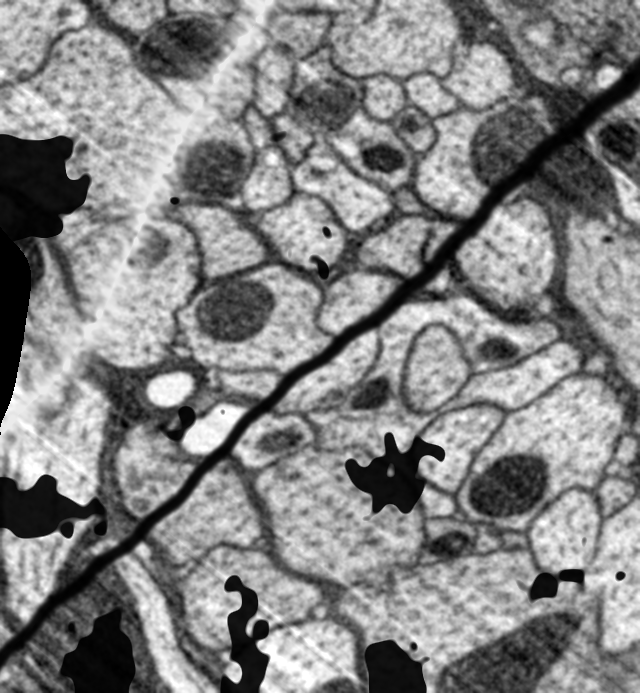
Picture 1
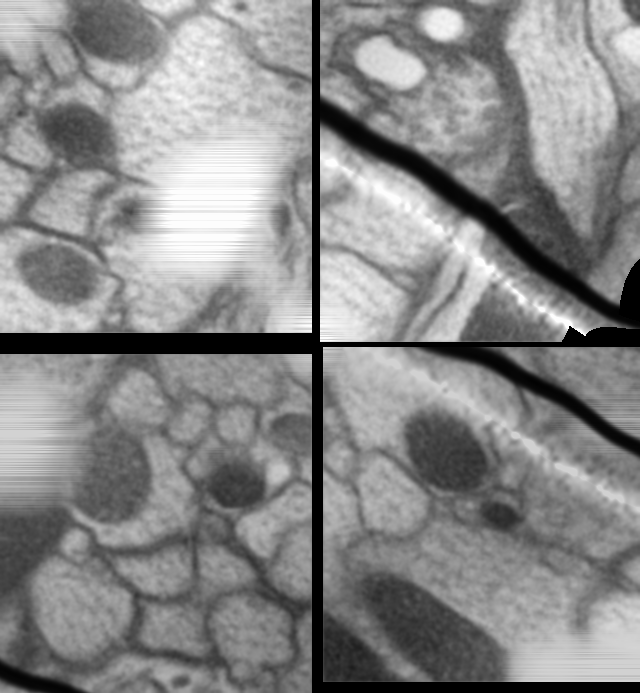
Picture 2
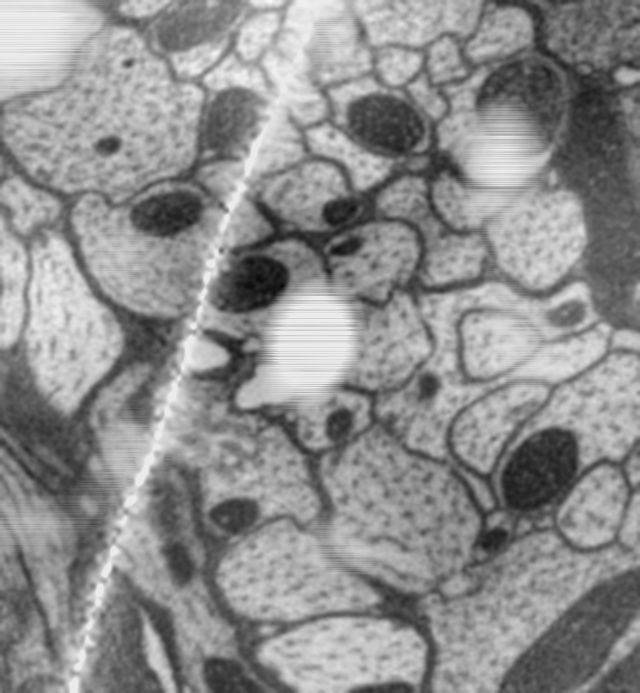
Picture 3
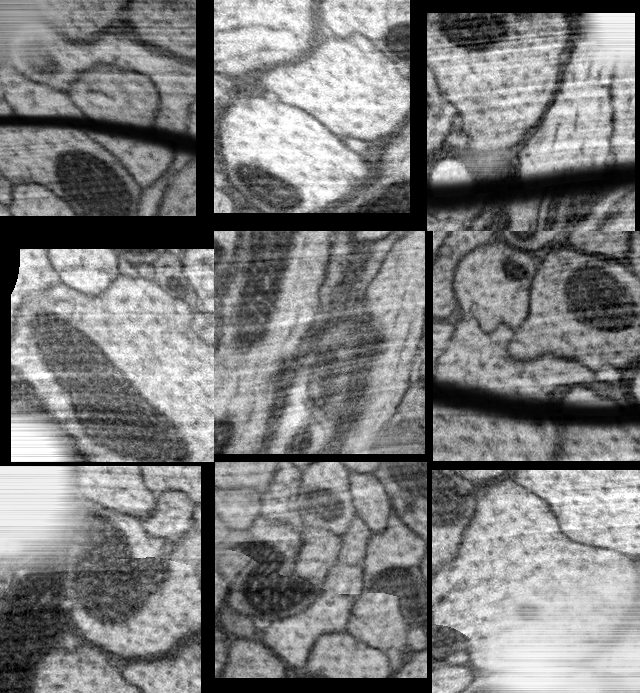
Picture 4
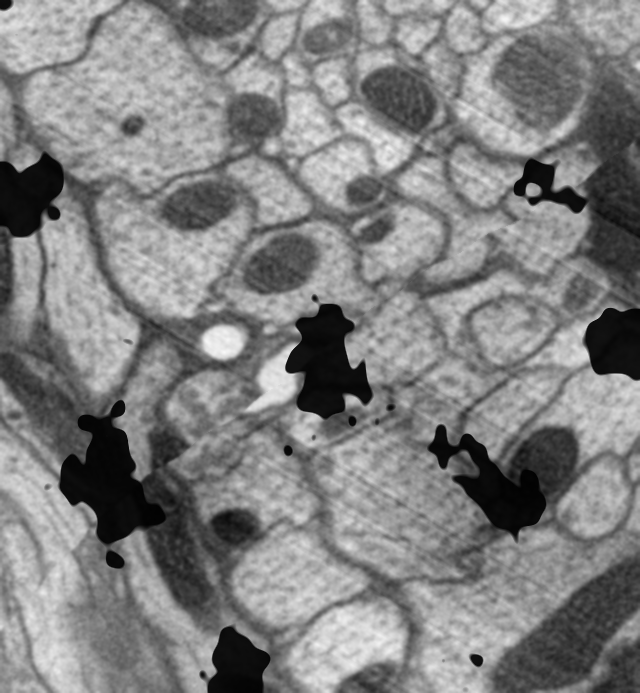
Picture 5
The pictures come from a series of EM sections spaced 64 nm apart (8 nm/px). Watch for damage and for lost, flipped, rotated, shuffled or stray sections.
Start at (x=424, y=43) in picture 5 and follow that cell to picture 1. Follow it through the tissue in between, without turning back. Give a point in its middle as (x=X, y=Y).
(x=384, y=97)

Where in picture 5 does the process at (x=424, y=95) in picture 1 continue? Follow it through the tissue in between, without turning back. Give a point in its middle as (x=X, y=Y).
(x=462, y=28)

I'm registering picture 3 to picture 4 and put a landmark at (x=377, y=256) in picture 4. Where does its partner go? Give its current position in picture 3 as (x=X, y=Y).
(x=74, y=506)

